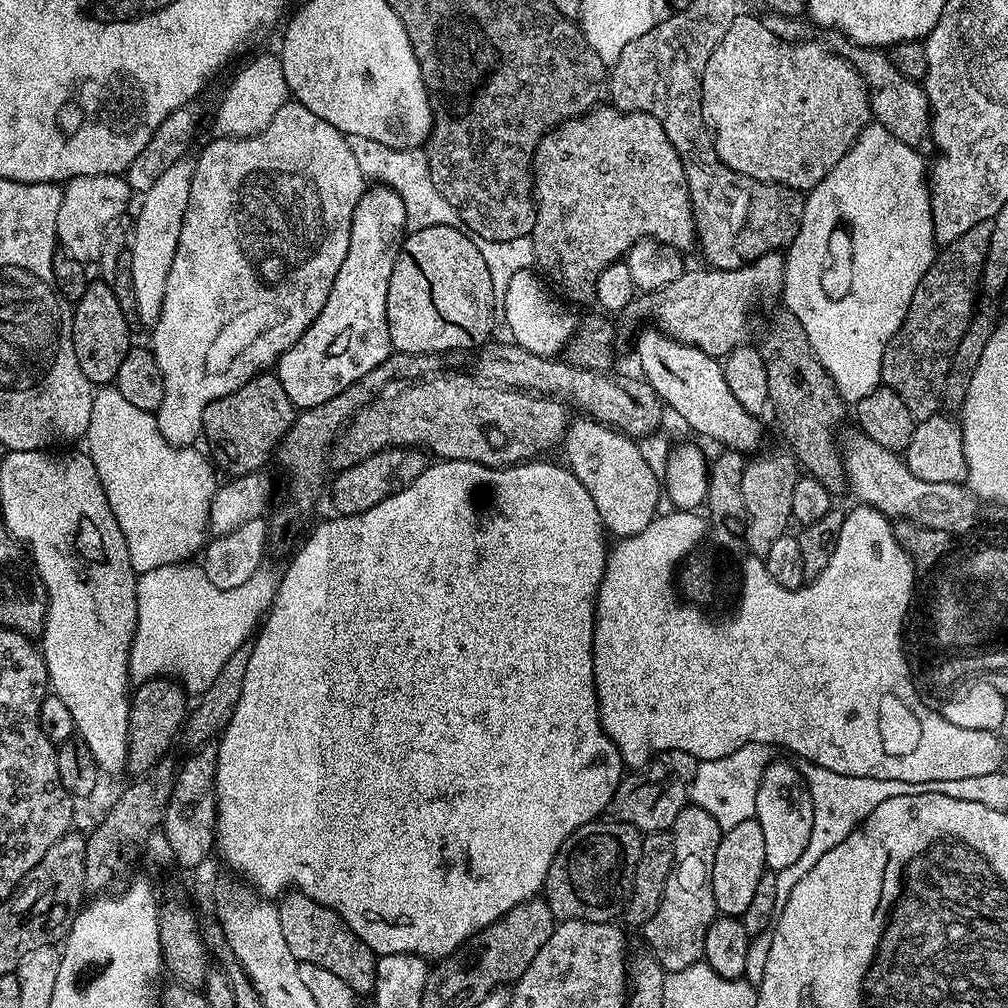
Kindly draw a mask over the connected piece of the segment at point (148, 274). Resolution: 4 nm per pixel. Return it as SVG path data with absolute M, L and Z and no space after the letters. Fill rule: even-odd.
M181 158L175 160L139 197L140 209L136 212L136 221L130 224L130 241L132 240L132 257L128 260L126 271L132 279L134 290L134 302L136 309L134 316L141 320L147 326L155 325L156 319L160 317L162 308L162 298L166 296L166 278L170 278L170 266L174 263L174 250L178 250L178 234L182 234L182 226L186 218L186 206L190 202L190 182L196 169L195 163L191 159Z

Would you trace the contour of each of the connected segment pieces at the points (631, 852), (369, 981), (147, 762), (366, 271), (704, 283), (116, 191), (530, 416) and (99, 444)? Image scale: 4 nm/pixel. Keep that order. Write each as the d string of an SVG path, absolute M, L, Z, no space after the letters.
M597 818L592 823L583 824L578 830L574 830L574 834L570 834L570 838L562 842L554 862L550 862L550 870L544 879L542 899L550 906L557 921L581 920L607 924L615 921L623 913L634 870L638 866L642 832L634 825L622 824L613 818L604 819Z
M289 890L279 897L278 907L282 934L286 938L286 946L290 946L290 954L301 964L313 964L322 970L330 970L337 978L342 978L346 986L357 994L371 993L376 987L376 953L350 930L350 926L333 908L322 906L314 898L304 892Z
M153 678L143 681L140 688L131 693L130 730L128 731L128 767L133 777L142 777L150 771L160 760L169 755L168 747L172 739L181 735L190 711L189 697L183 687L172 678Z
M365 187L354 218L350 222L350 250L342 261L342 270L330 286L326 306L314 322L286 350L274 365L274 375L282 382L286 398L303 410L330 402L342 390L358 382L374 370L394 349L386 318L386 294L390 290L390 274L394 274L396 253L406 235L406 206L393 188Z
M771 252L759 256L751 263L738 268L712 268L708 272L692 272L685 270L682 278L670 282L670 286L662 286L662 290L645 295L640 305L635 305L640 316L653 316L656 319L655 327L674 340L682 340L692 344L698 350L717 358L728 356L737 346L745 343L748 337L748 315L752 312L752 304L756 303L760 292L768 296L779 297L783 293L785 266L784 256L781 253Z
M123 175L76 176L63 185L62 206L58 206L58 222L56 223L56 240L67 256L81 260L85 266L99 261L104 240L112 224L121 219L120 216L128 208L128 199L134 196Z
M447 372L421 378L401 387L404 389L393 396L381 394L372 403L365 404L332 443L331 467L336 470L353 468L383 448L415 448L429 453L432 451L433 457L442 460L469 460L485 464L488 468L506 468L535 461L542 452L555 444L557 447L563 441L570 415L567 412L569 409L559 399L535 392L522 392L519 388L506 388L485 382L475 375L467 376L464 372Z
M100 386L95 389L92 397L92 409L90 410L90 426L86 437L86 455L94 462L94 470L98 470L98 478L102 482L102 490L106 490L106 502L110 502L110 510L114 510L114 518L118 518L118 526L122 526L122 534L126 538L126 546L130 550L130 562L135 572L149 572L158 566L170 566L171 564L182 564L193 559L192 556L201 551L206 544L206 533L208 532L208 515L210 514L210 502L214 498L218 487L217 473L214 471L214 465L203 451L195 452L195 447L176 448L162 434L156 425L156 418L153 413L146 410L138 410L138 406L130 406L126 398L115 386Z

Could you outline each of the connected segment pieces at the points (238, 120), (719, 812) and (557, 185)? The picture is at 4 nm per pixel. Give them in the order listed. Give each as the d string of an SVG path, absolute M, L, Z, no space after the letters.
M264 52L256 56L232 81L216 108L216 117L212 124L216 127L215 135L226 140L241 140L250 138L270 122L274 122L274 114L282 110L284 104L289 103L290 93L286 86L286 76L282 74L282 62L279 55Z
M747 744L742 746L742 750L734 750L734 754L726 754L726 758L699 761L695 765L691 782L691 803L713 816L722 830L753 819L756 814L758 786L770 763L768 752L770 748L767 744Z
M597 106L583 116L573 116L556 125L541 138L532 159L536 221L531 240L535 263L568 302L591 301L596 294L598 274L602 274L606 266L617 263L634 242L657 240L681 250L688 250L691 244L693 247L697 243L696 219L684 167L670 138L666 138L666 130L662 130L662 122L645 112L604 107Z

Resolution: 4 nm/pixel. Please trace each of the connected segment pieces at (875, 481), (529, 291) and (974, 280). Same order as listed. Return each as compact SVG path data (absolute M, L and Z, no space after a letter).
M859 430L848 432L845 436L843 433L842 455L848 488L860 504L870 505L893 521L909 520L915 524L939 527L953 519L948 503L954 500L957 486L954 482L922 482L922 478L914 478L897 453L878 446L878 442Z
M533 269L516 272L510 279L505 294L505 318L511 339L524 349L539 356L555 357L559 355L576 329L576 321L564 308L563 301L553 292L549 283Z
M991 220L978 222L978 226L970 226L962 238L937 255L936 263L926 270L922 282L918 282L918 290L914 290L914 298L910 298L910 310L902 326L882 354L880 383L906 402L913 421L925 420L941 411L946 374L950 374L954 350L958 350L958 342L962 342L962 334L966 334L976 311L976 292L978 296L981 291L980 275L991 233Z

